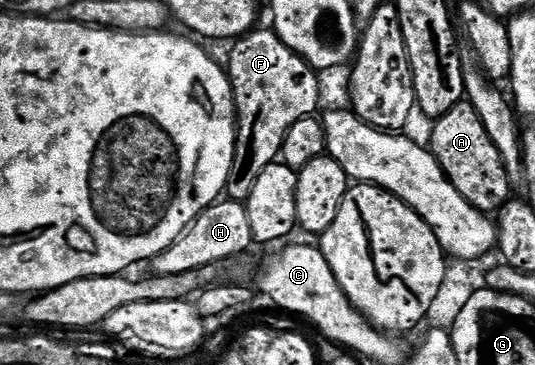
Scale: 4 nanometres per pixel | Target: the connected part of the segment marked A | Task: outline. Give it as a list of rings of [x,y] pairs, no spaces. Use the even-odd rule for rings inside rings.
[[[462,100],[442,118],[436,119],[432,126],[432,154],[437,158],[442,171],[459,194],[477,210],[500,211],[511,198],[509,194],[511,175],[501,159],[499,148],[495,148],[491,136],[487,136],[487,128],[483,128],[483,120],[479,120],[479,112],[475,112],[475,108],[469,101]]]

